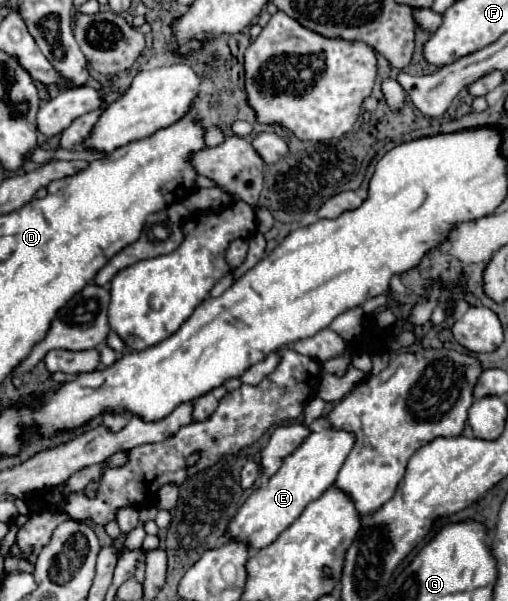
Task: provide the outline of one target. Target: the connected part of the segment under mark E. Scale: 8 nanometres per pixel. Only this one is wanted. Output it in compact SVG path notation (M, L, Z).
M329 424L319 432L311 432L297 446L297 450L283 460L279 472L271 476L263 488L255 490L239 508L239 512L231 518L229 522L231 536L247 542L251 548L257 550L269 546L283 530L287 530L299 518L299 514L305 510L309 502L317 500L327 488L335 484L335 478L353 444L355 434L351 434L349 430L335 430Z

